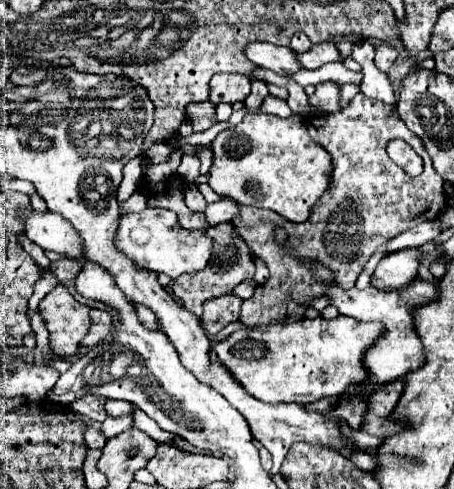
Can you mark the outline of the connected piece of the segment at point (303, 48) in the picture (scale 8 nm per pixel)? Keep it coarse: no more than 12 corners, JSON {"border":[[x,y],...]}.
{"border":[[294,34],[290,48],[298,54],[308,52],[312,42],[306,34]]}

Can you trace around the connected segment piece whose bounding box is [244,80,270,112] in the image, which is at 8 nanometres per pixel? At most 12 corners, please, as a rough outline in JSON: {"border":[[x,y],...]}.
{"border":[[252,82],[252,92],[244,100],[248,112],[258,106],[268,96],[268,82]]}

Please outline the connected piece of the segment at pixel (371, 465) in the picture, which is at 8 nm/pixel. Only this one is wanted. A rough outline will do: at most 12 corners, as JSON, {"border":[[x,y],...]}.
{"border":[[362,451],[353,453],[353,463],[365,472],[374,472],[376,458]]}

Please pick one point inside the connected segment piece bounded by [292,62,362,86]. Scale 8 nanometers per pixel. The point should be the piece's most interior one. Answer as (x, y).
(335, 71)

